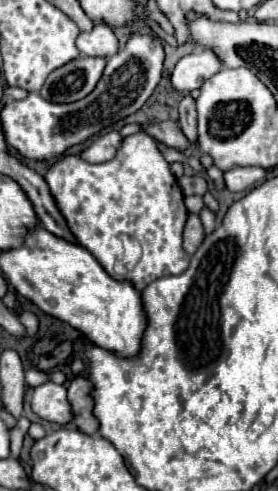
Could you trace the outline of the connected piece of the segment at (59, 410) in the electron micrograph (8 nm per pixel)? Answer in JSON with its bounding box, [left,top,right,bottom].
[32,382,72,424]

